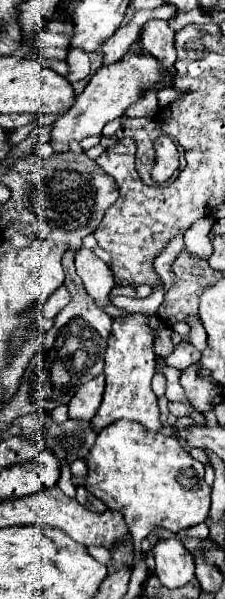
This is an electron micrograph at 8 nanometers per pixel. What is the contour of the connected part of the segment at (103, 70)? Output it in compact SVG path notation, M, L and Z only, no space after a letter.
M149 52L125 54L125 58L119 60L117 64L101 66L97 74L93 74L83 94L77 96L75 106L71 106L71 110L67 110L67 114L57 118L57 122L53 124L53 140L69 142L69 140L81 140L87 136L101 134L103 126L109 120L121 118L127 106L131 106L141 98L139 94L143 94L149 88L157 88L159 78L167 78L167 76L161 74L161 64Z

